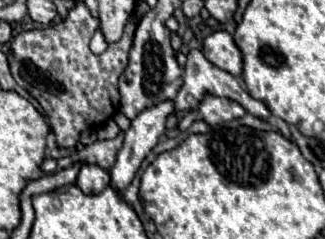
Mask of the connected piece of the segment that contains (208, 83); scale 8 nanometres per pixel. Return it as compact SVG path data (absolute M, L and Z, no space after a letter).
M191 50L187 54L187 66L185 66L185 72L183 72L183 80L185 82L183 82L183 86L181 86L181 90L179 90L177 98L175 98L175 108L179 112L197 109L205 96L223 96L223 98L229 98L229 100L239 102L247 112L251 112L253 116L257 116L261 120L267 120L269 118L269 108L267 108L267 104L263 100L253 98L247 90L241 88L241 84L239 84L239 80L235 76L231 76L229 72L213 66L199 50Z

